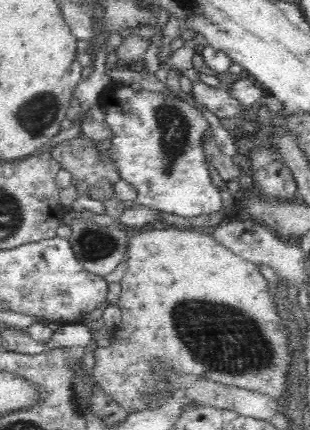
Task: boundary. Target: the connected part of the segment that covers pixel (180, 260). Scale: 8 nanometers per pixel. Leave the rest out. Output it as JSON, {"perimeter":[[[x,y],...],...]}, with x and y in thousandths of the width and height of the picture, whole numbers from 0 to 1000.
{"perimeter":[[[535,528],[523,535],[497,533],[487,537],[461,537],[448,542],[448,547],[429,549],[413,570],[410,607],[413,619],[387,651],[394,672],[390,686],[384,686],[384,695],[377,695],[374,702],[374,709],[384,712],[394,726],[394,747],[384,758],[371,763],[381,772],[374,779],[374,795],[365,795],[348,807],[313,807],[303,812],[310,851],[297,863],[316,895],[339,909],[348,909],[348,914],[358,916],[358,923],[371,926],[371,933],[381,933],[416,956],[468,953],[468,940],[448,930],[455,928],[448,909],[461,909],[461,905],[494,886],[494,870],[481,865],[481,851],[474,851],[474,842],[468,842],[481,840],[487,830],[542,835],[542,840],[552,840],[548,849],[555,849],[555,853],[568,853],[568,858],[581,858],[581,863],[594,863],[597,867],[648,870],[687,886],[765,895],[784,905],[803,905],[803,909],[823,914],[835,912],[855,921],[887,926],[894,933],[910,930],[906,919],[919,919],[926,905],[932,905],[932,877],[926,877],[926,867],[939,863],[939,844],[945,844],[939,807],[932,807],[939,788],[932,788],[932,770],[926,770],[919,749],[906,742],[906,733],[887,712],[884,686],[874,686],[868,658],[842,633],[835,633],[829,612],[771,598],[771,593],[752,588],[742,579],[700,565],[677,547],[648,547],[613,530],[581,535],[565,528]]]}

